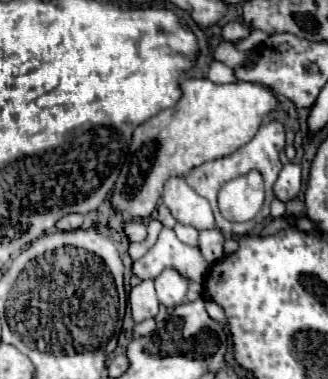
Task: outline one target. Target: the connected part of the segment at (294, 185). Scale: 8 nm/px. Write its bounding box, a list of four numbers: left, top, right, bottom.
[274,164,300,202]

